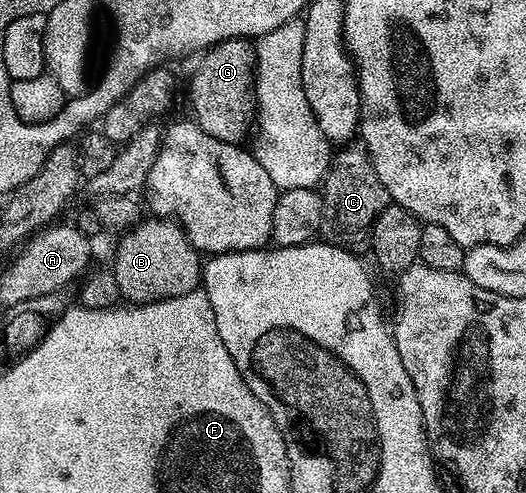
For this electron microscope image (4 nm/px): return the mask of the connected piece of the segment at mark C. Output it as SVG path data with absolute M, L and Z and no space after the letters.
M345 147L342 149L345 149L342 151L342 153L334 152L332 154L330 163L329 163L329 171L325 175L325 179L323 182L323 196L325 199L325 223L323 226L323 237L328 244L331 245L339 245L342 247L357 247L353 245L357 245L360 243L361 240L366 240L367 234L372 230L373 224L375 223L375 219L378 217L378 215L383 212L384 209L386 209L390 202L389 199L389 192L386 191L386 189L383 187L383 183L379 183L379 175L375 175L375 167L371 163L371 159L369 158L368 153L365 152L364 148L357 147L357 149L349 149L353 147Z

